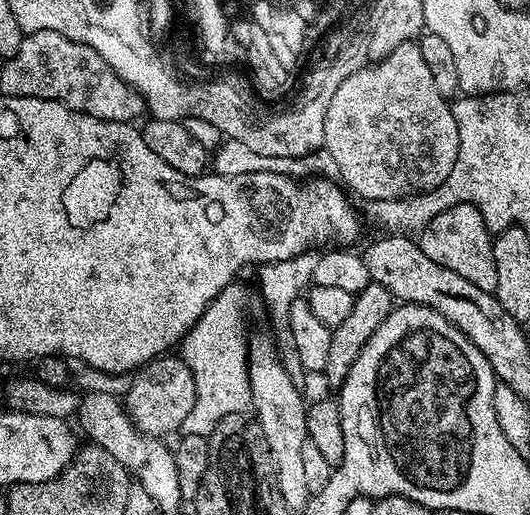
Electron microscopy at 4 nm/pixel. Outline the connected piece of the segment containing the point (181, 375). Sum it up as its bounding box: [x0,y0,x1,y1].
[124,354,196,438]

